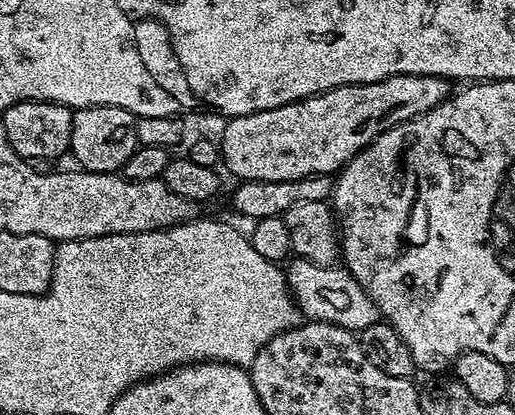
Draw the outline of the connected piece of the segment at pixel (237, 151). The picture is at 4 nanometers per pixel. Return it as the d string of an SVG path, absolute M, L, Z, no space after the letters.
M394 75L393 77L389 77L388 79L382 79L381 81L373 81L372 83L354 83L353 85L345 85L344 87L338 87L337 89L333 89L332 91L326 91L325 93L321 93L320 95L310 95L307 99L298 99L295 103L290 103L289 105L281 105L277 109L265 109L264 111L258 111L257 113L249 113L248 115L236 115L234 117L228 118L226 120L227 128L223 131L223 139L221 138L221 163L225 168L228 167L229 170L232 171L233 174L236 175L236 180L246 181L252 179L253 181L293 181L294 179L304 179L305 177L309 177L310 175L330 175L334 176L336 173L342 171L344 165L350 161L361 149L365 149L370 145L376 137L378 137L381 133L385 133L390 127L395 127L399 123L404 123L405 121L409 121L410 119L416 119L417 116L423 115L427 111L431 111L437 105L441 105L444 101L449 97L449 90L447 91L447 87L449 87L448 80L442 79L441 77L433 77L432 75Z

